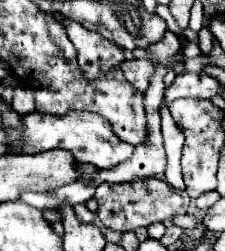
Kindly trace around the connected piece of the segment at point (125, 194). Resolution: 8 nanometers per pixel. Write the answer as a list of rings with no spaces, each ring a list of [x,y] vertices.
[[[145,178],[143,188],[141,186],[137,188],[137,182],[141,182],[141,186],[143,186],[143,180],[125,182],[125,184],[103,182],[103,184],[97,186],[97,192],[95,192],[95,200],[99,202],[97,218],[103,226],[113,228],[117,232],[129,232],[129,230],[135,230],[135,228],[141,228],[141,226],[149,226],[153,222],[171,220],[179,212],[183,198],[167,182],[157,180],[157,178]]]

